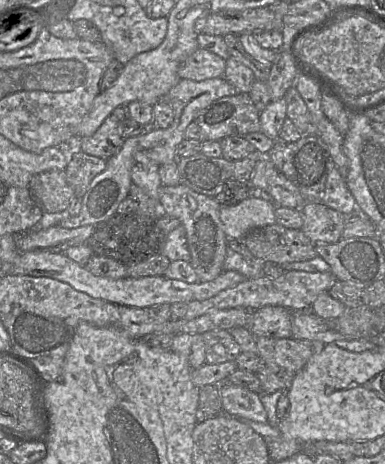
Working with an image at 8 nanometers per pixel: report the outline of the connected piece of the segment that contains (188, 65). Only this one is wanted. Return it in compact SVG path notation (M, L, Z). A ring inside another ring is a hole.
M198 48L179 67L181 79L203 81L211 78L224 77L226 61L218 55Z

